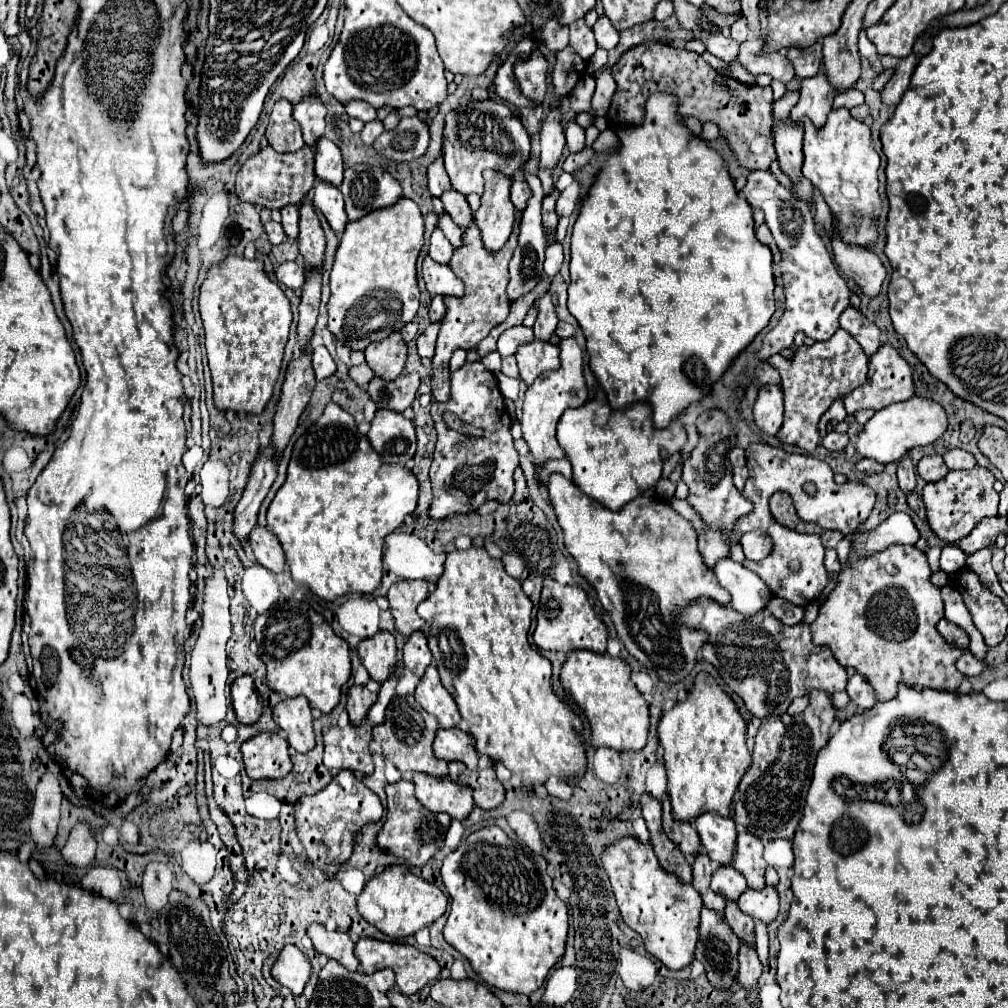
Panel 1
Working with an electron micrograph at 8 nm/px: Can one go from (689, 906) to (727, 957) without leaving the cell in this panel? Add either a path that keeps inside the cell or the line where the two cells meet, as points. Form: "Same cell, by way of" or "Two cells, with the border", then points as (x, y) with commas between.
Two cells, with the border (694, 959), (695, 948), (699, 939), (698, 927), (700, 924), (700, 911), (702, 910), (702, 907), (704, 905)

